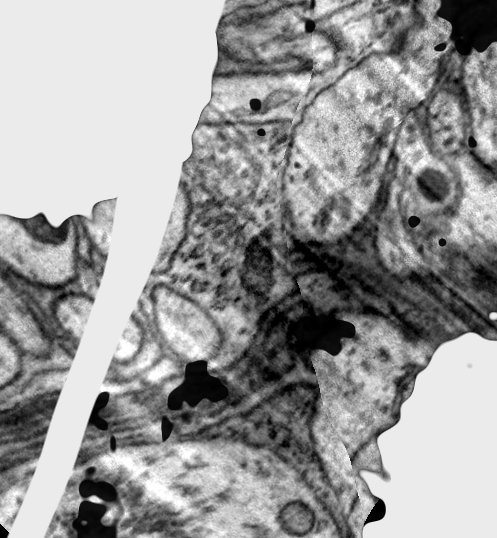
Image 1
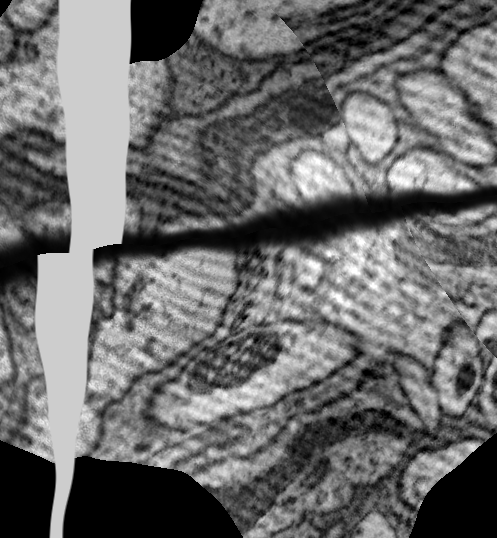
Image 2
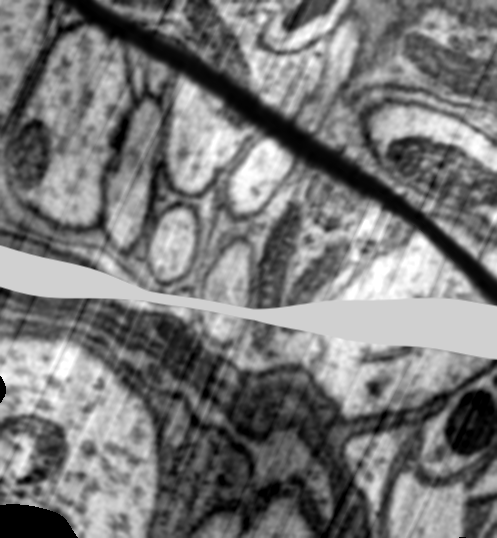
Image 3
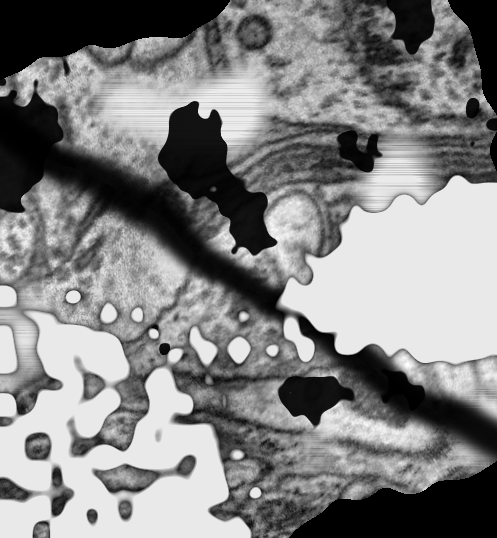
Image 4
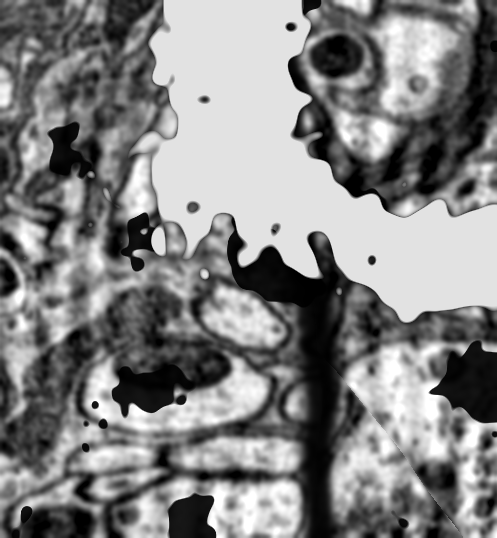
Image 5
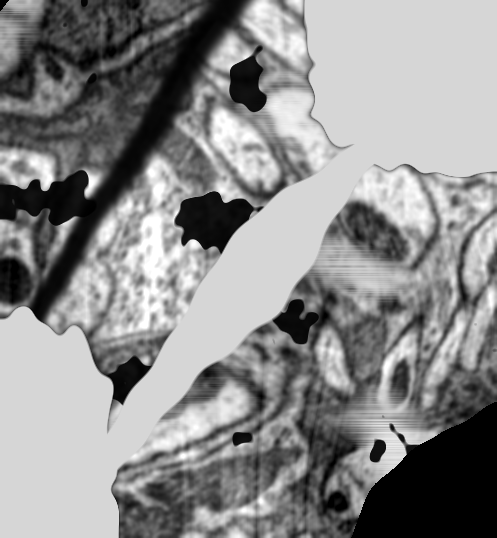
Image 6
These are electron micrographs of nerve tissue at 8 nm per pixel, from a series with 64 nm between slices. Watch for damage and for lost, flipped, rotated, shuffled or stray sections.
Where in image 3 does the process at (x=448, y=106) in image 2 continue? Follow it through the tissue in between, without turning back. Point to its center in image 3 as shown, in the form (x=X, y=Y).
(x=128, y=187)

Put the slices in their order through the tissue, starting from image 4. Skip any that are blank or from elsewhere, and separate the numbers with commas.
4, 1, 5, 2, 3, 6

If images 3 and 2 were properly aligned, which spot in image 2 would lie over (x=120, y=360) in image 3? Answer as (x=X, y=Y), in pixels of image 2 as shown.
(x=294, y=15)

